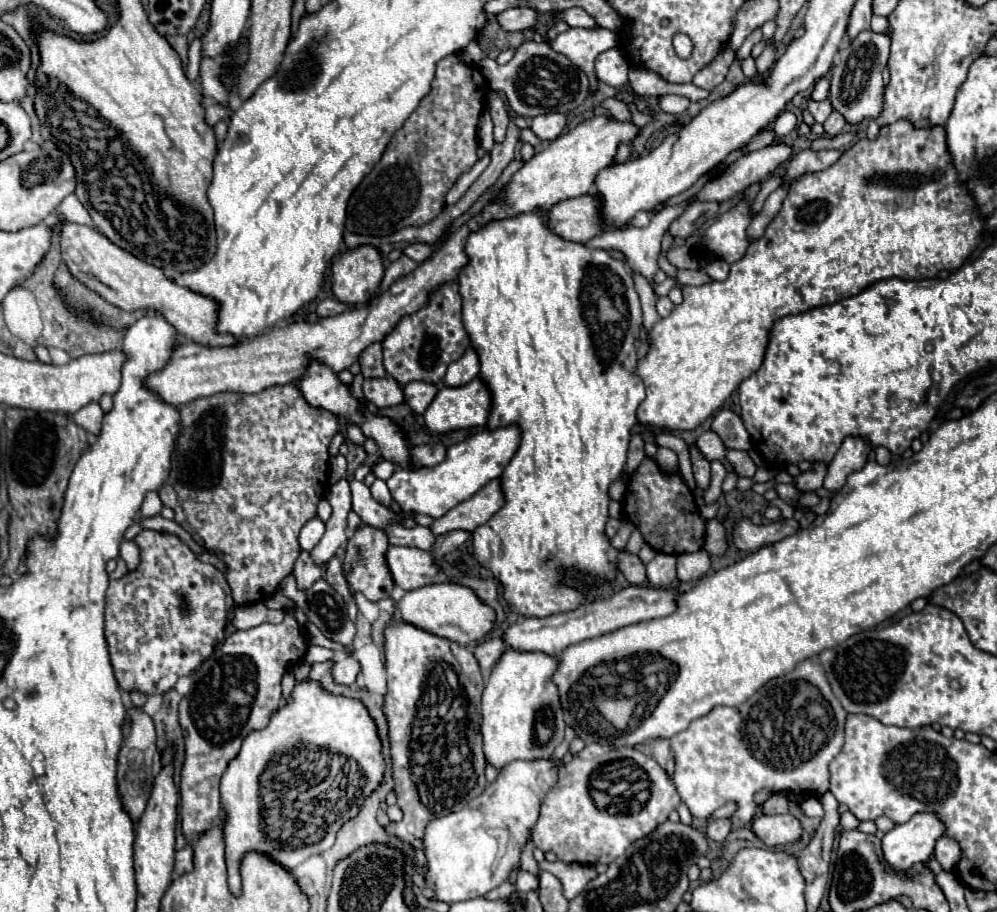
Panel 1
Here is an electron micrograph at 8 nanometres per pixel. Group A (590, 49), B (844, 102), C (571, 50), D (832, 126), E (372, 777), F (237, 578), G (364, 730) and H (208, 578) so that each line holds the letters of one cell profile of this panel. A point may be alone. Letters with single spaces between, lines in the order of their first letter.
A C
B
D
E G
F
H

